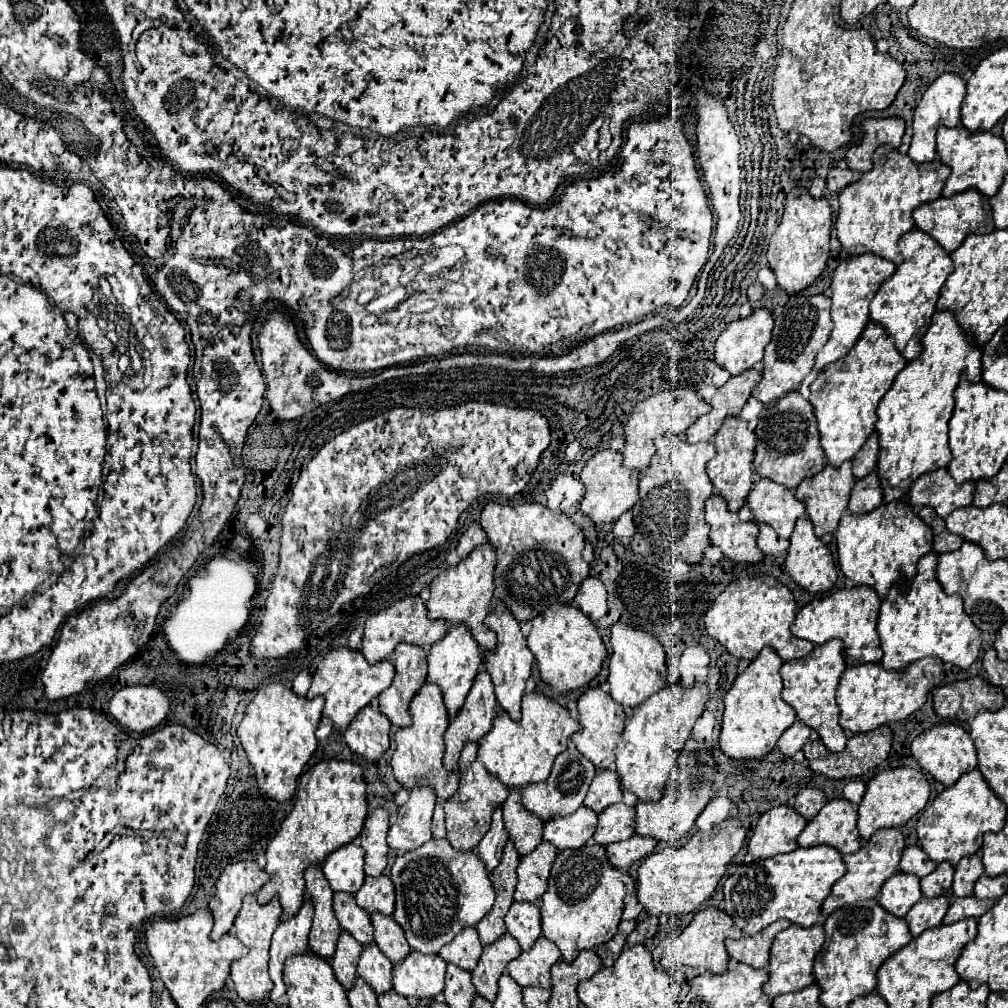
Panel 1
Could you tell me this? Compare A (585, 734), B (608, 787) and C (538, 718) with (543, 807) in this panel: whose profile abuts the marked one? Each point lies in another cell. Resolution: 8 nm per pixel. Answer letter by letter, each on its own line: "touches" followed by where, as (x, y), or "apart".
A: touches (585, 755)
B: touches (589, 785)
C: touches (550, 770)

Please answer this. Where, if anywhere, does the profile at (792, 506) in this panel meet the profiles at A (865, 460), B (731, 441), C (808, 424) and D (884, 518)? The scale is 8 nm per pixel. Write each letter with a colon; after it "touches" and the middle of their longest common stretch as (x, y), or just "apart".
A: apart
B: touches (748, 494)
C: touches (778, 482)
D: apart

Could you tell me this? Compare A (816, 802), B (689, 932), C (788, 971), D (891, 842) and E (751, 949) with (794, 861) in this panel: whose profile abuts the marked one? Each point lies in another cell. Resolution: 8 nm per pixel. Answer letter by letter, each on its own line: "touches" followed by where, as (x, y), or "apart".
A: apart
B: touches (732, 919)
C: touches (804, 926)
D: touches (833, 885)
E: touches (768, 925)

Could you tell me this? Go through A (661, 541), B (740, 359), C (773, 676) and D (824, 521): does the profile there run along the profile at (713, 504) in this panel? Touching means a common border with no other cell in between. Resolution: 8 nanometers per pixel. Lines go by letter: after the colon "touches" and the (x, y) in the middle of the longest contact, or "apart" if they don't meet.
A: touches (705, 518)
B: apart
C: apart
D: apart

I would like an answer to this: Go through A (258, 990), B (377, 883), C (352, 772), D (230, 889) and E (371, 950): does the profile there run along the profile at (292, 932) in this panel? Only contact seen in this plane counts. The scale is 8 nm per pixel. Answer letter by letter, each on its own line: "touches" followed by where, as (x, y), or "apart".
A: touches (269, 960)
B: apart
C: touches (297, 909)
D: apart
E: apart

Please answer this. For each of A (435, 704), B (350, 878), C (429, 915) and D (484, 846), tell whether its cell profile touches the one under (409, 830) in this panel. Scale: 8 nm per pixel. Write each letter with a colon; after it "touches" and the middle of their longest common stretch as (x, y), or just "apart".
A: touches (427, 785)
B: apart
C: touches (415, 848)
D: apart

